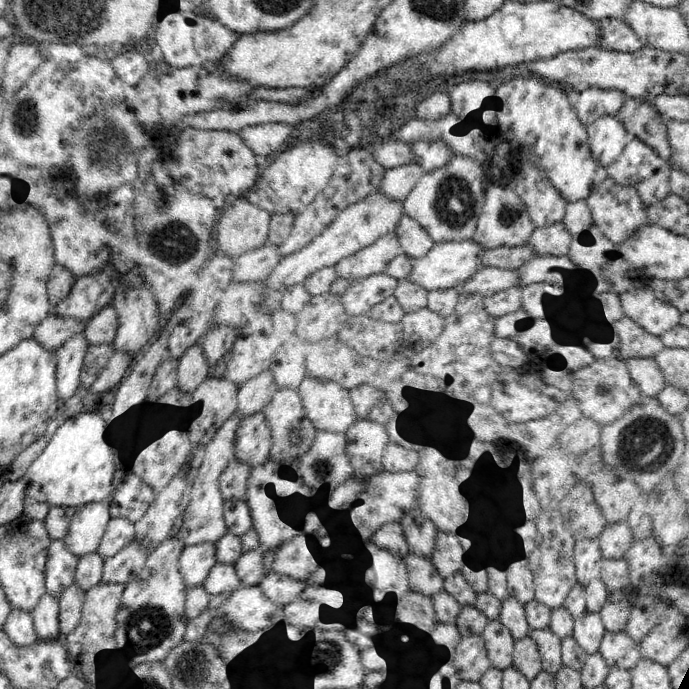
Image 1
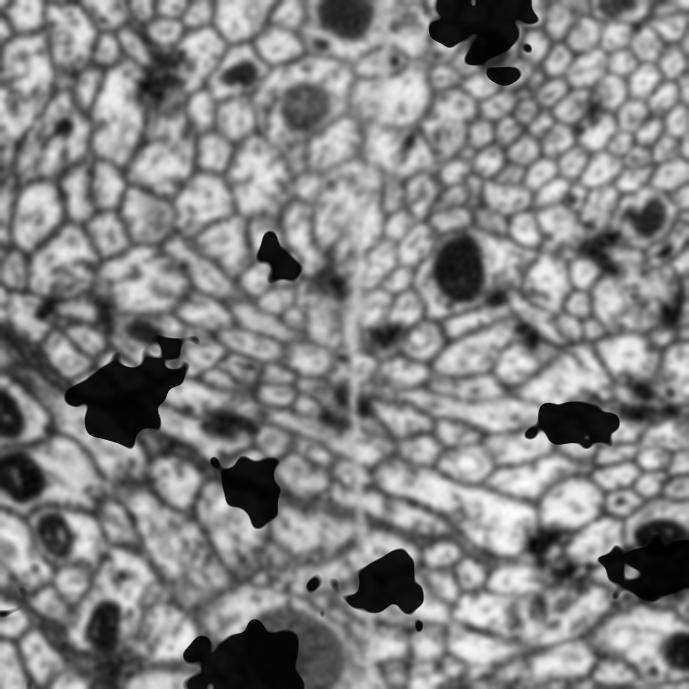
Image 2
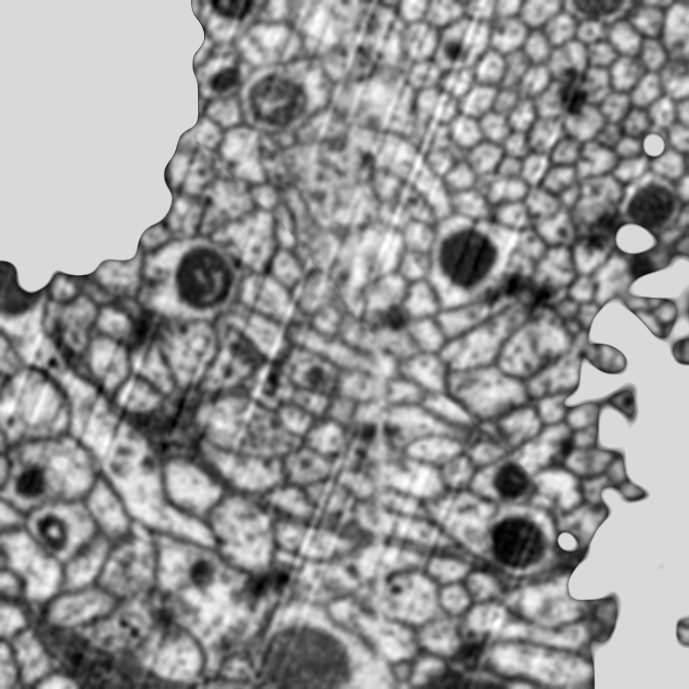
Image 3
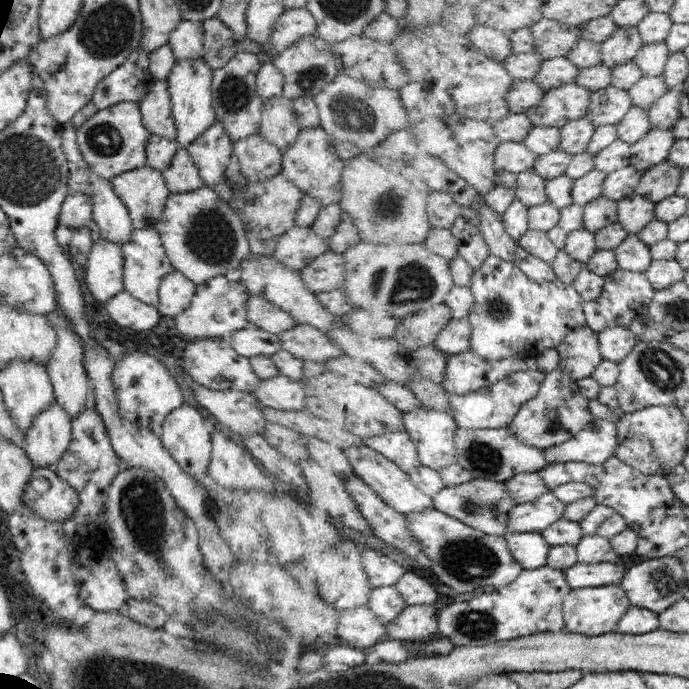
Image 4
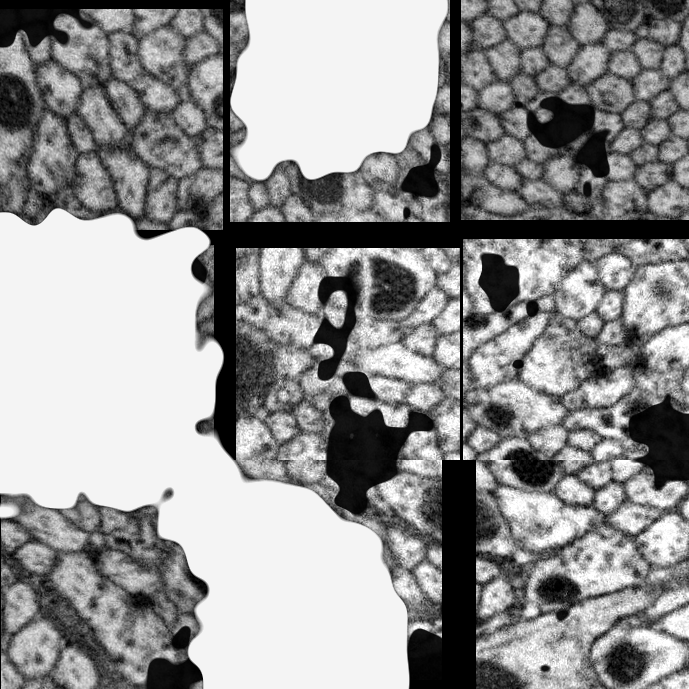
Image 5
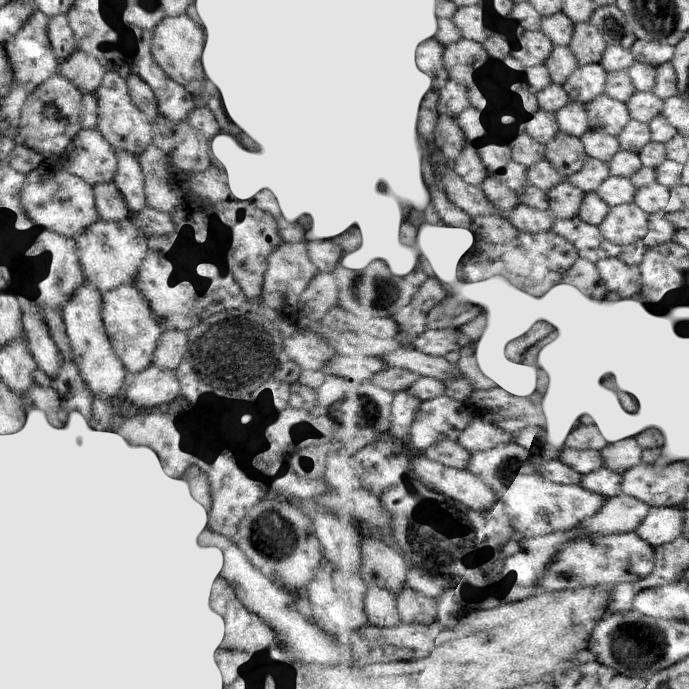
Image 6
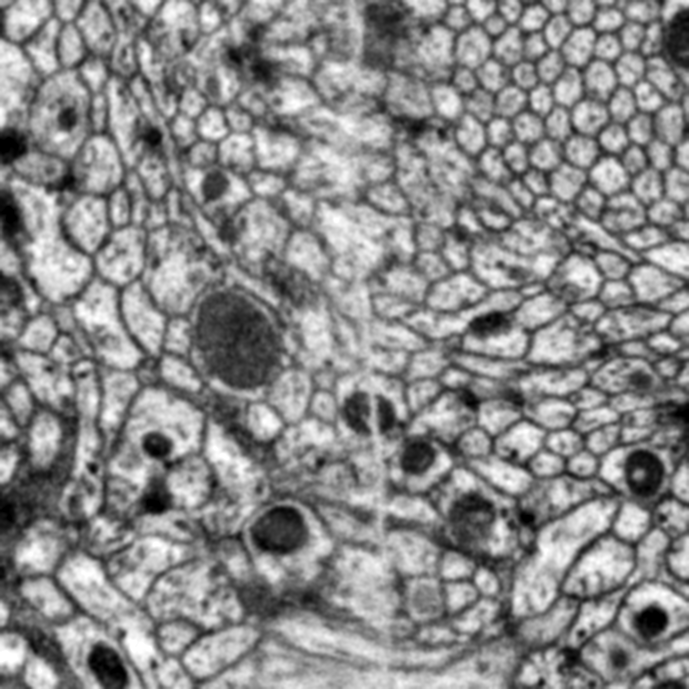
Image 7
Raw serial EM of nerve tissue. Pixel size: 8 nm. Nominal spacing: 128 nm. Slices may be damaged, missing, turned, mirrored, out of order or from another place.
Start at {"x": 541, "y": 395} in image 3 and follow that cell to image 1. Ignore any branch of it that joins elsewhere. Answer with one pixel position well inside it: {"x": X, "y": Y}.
{"x": 201, "y": 523}

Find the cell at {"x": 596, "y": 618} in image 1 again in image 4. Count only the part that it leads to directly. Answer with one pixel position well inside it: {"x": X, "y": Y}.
{"x": 622, "y": 48}

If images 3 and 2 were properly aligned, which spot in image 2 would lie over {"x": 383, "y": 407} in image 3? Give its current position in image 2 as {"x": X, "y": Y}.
{"x": 356, "y": 382}

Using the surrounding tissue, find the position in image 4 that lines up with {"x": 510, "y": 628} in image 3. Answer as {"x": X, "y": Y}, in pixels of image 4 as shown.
{"x": 436, "y": 637}

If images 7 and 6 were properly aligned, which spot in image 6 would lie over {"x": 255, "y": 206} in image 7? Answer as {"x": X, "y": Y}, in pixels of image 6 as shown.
{"x": 289, "y": 248}

